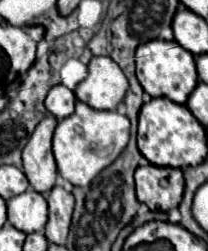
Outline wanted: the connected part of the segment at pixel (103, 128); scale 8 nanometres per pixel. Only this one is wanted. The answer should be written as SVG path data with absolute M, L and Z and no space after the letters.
M76 102L76 112L58 122L54 130L54 158L62 178L74 186L88 186L106 166L110 166L126 148L130 134L128 116L116 110L94 110L84 102Z

